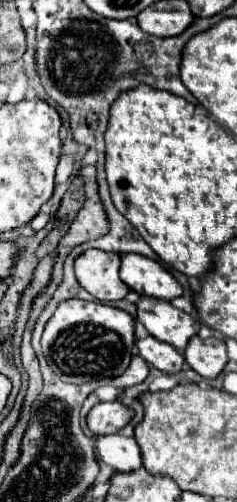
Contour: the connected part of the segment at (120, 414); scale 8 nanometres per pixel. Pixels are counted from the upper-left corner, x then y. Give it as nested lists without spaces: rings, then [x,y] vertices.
[[[120,401],[98,403],[88,413],[88,427],[94,435],[110,435],[126,427],[132,417],[134,417],[134,411],[122,405]]]

